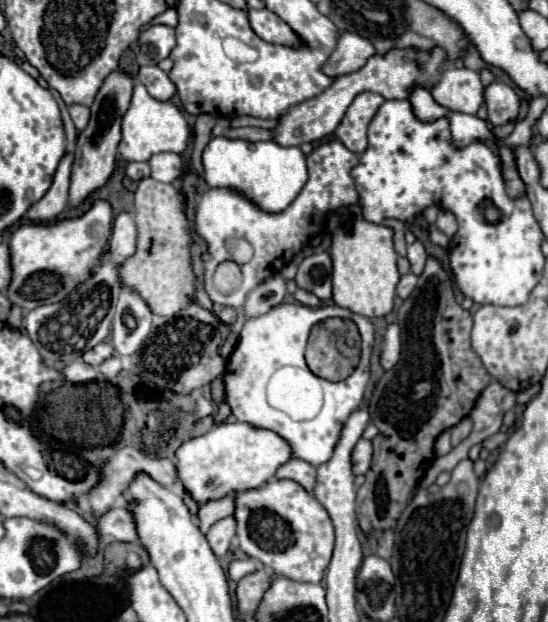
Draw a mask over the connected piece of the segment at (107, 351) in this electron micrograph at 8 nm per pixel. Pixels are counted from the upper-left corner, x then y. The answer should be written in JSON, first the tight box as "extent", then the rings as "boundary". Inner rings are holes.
{"extent":[82,343,114,367],"boundary":[[[98,343],[94,349],[90,349],[90,351],[86,351],[86,355],[82,357],[86,363],[90,363],[90,365],[94,365],[94,367],[98,367],[100,363],[104,363],[108,357],[112,357],[114,355],[114,347],[112,347],[112,343]]]}

